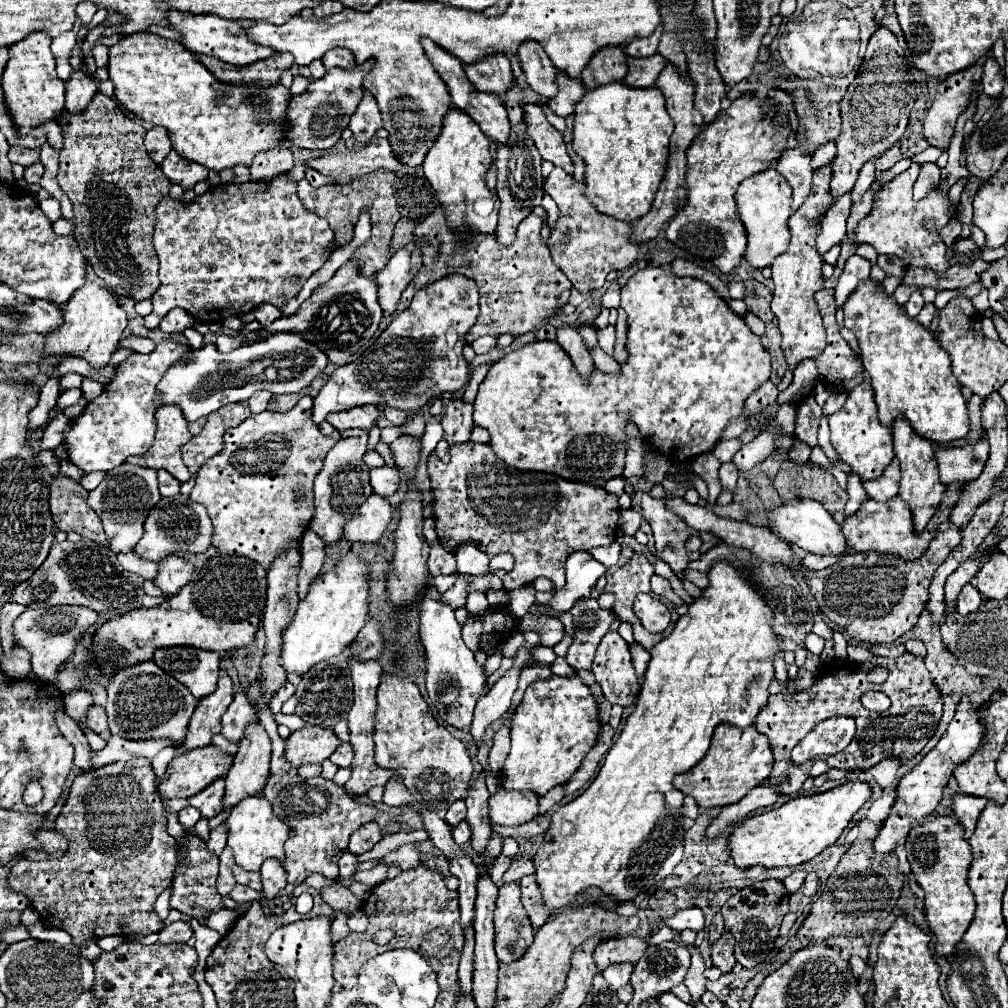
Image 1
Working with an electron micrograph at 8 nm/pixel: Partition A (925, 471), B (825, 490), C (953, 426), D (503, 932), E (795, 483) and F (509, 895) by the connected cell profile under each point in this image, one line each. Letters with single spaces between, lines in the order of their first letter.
A
B E
C
D F

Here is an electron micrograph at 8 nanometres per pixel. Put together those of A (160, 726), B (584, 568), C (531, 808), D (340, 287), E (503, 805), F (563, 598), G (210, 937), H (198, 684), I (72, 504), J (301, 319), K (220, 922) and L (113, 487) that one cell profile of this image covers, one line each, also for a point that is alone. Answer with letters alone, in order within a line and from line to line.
A
B F
C E
D J
G
H
I
K
L

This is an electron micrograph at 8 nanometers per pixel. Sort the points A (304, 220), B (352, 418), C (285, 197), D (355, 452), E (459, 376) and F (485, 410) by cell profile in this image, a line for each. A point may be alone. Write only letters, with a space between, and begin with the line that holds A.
A C
B
D
E
F

